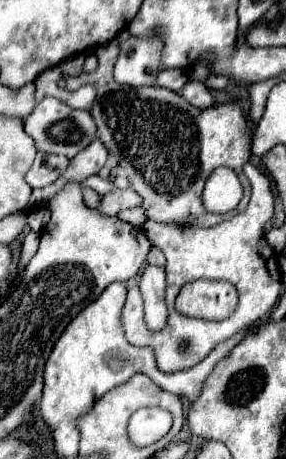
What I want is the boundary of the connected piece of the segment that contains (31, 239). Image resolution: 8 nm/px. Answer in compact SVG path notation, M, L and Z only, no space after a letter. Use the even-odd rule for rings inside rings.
M31 231L31 233L23 239L23 251L21 251L21 261L19 261L19 267L21 267L21 269L31 261L31 257L33 257L35 251L37 251L37 247L39 247L39 233Z

